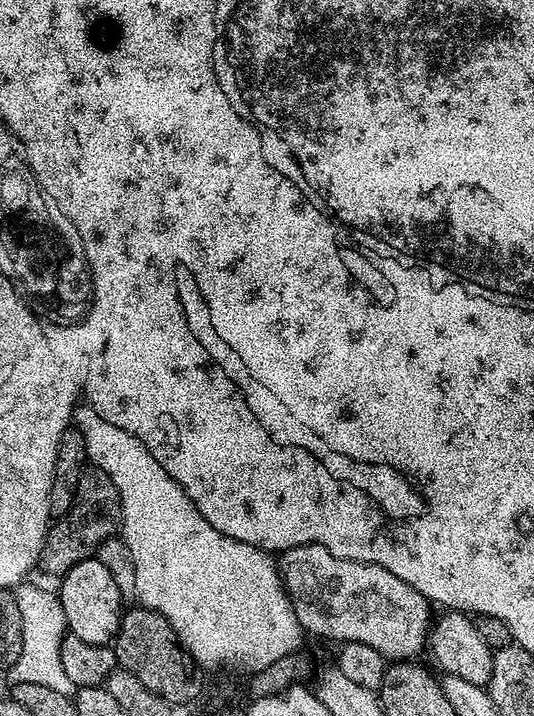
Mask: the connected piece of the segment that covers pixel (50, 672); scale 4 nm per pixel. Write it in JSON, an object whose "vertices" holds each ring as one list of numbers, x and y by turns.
{"vertices":[[30,588,26,592,26,596,17,597,17,603,20,614,17,654,19,648,20,652,11,663,10,668,15,671,27,670,28,674,33,674,33,676,22,676,22,678,29,678,31,682,36,678,42,678,44,682,48,682,48,689,67,696,71,695,75,691,76,685,70,682,70,678,67,677,62,667,61,642,66,634,67,624,59,597,38,588]]}

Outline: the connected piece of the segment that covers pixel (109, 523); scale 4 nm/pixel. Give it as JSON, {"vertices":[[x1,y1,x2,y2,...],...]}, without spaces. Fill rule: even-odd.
{"vertices":[[95,466,80,476,76,484,76,497,68,508,68,513,60,521,53,523,44,539,44,549,40,551,39,567,45,568,55,578,63,577,75,564,89,559,105,540,117,531,120,524,120,496,114,482,104,471]]}

